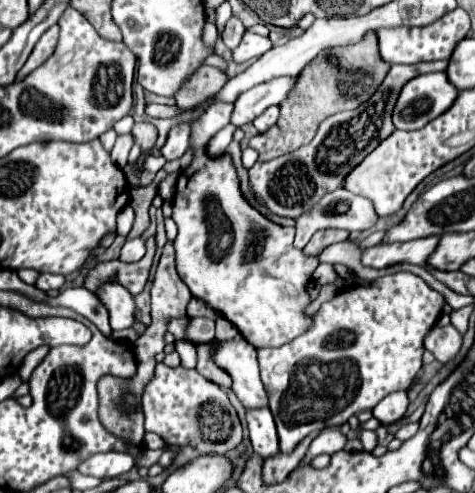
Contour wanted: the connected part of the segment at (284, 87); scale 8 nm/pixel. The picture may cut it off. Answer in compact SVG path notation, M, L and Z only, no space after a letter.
M277 77L241 93L231 113L231 125L241 127L245 123L251 123L267 107L279 105L281 99L285 99L285 95L289 95L289 91L293 89L293 83L295 77Z

